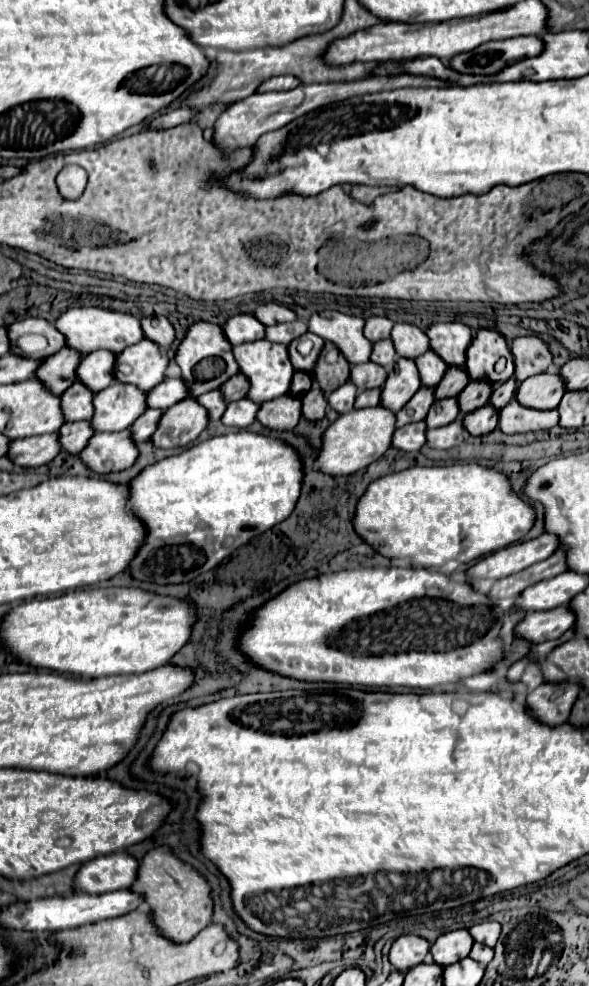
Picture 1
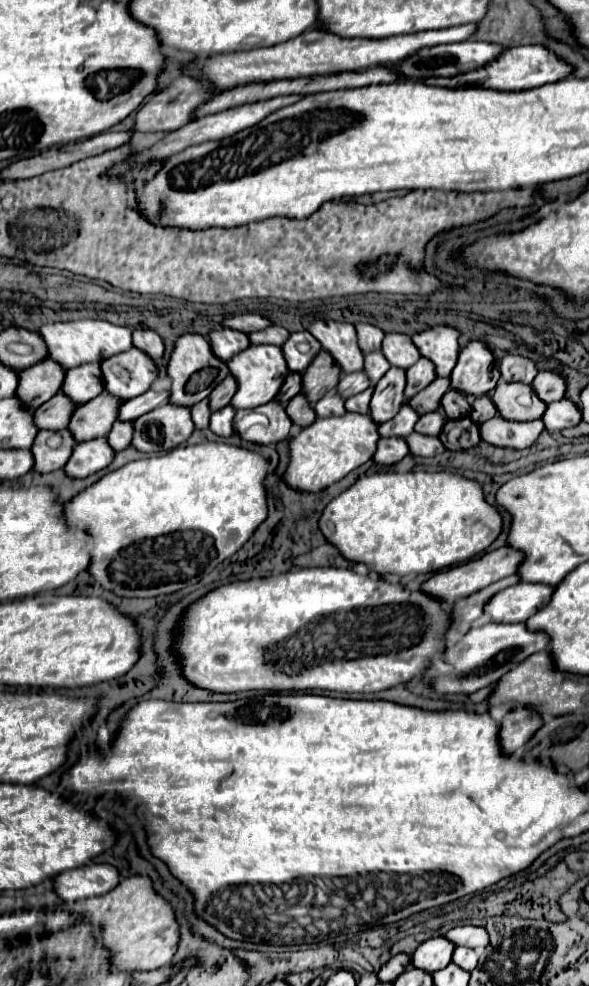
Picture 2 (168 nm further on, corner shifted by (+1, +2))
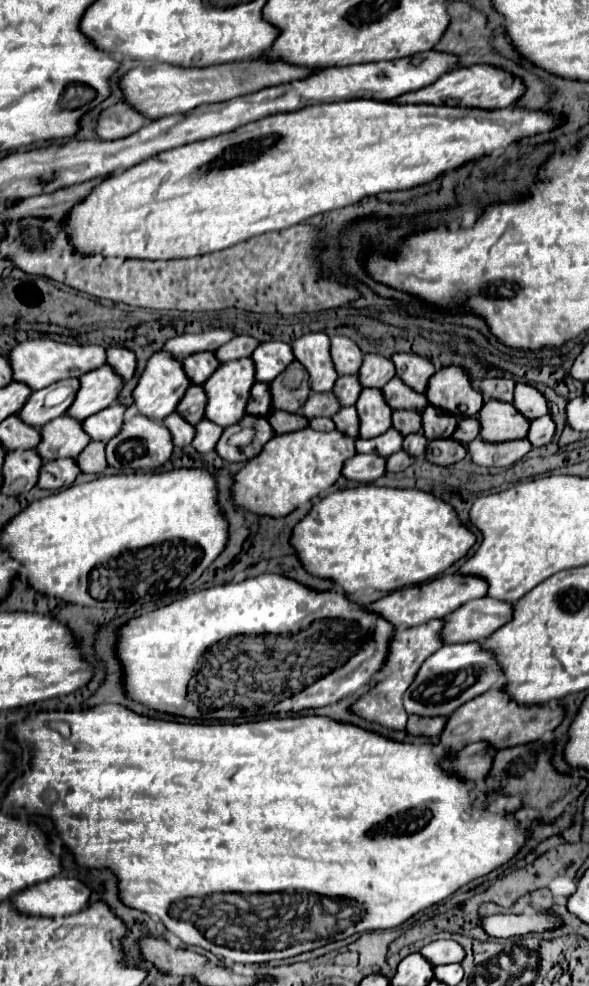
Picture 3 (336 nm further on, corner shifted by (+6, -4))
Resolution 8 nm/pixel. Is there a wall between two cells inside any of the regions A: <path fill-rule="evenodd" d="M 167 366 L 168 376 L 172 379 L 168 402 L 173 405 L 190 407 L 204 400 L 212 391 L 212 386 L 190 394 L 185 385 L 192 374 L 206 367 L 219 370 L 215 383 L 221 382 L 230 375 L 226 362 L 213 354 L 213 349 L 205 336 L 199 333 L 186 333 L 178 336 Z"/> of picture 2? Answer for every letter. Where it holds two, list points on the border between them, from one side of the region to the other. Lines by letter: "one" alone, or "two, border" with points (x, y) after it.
A: one

